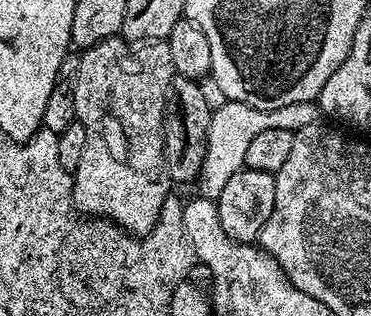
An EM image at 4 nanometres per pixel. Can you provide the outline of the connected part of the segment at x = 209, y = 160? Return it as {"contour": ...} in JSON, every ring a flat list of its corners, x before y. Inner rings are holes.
{"contour":[[226,101,224,105,217,107,210,116,206,155,202,173,196,179,197,193,201,197,217,200,220,192,224,192,224,184,228,184,228,180,232,180,232,176,237,170,243,169,244,151,260,132,265,132,267,128,288,128,293,131,308,128,315,125,319,118,320,111,317,101,288,104,284,108,275,110,261,110,252,108,248,104]]}

